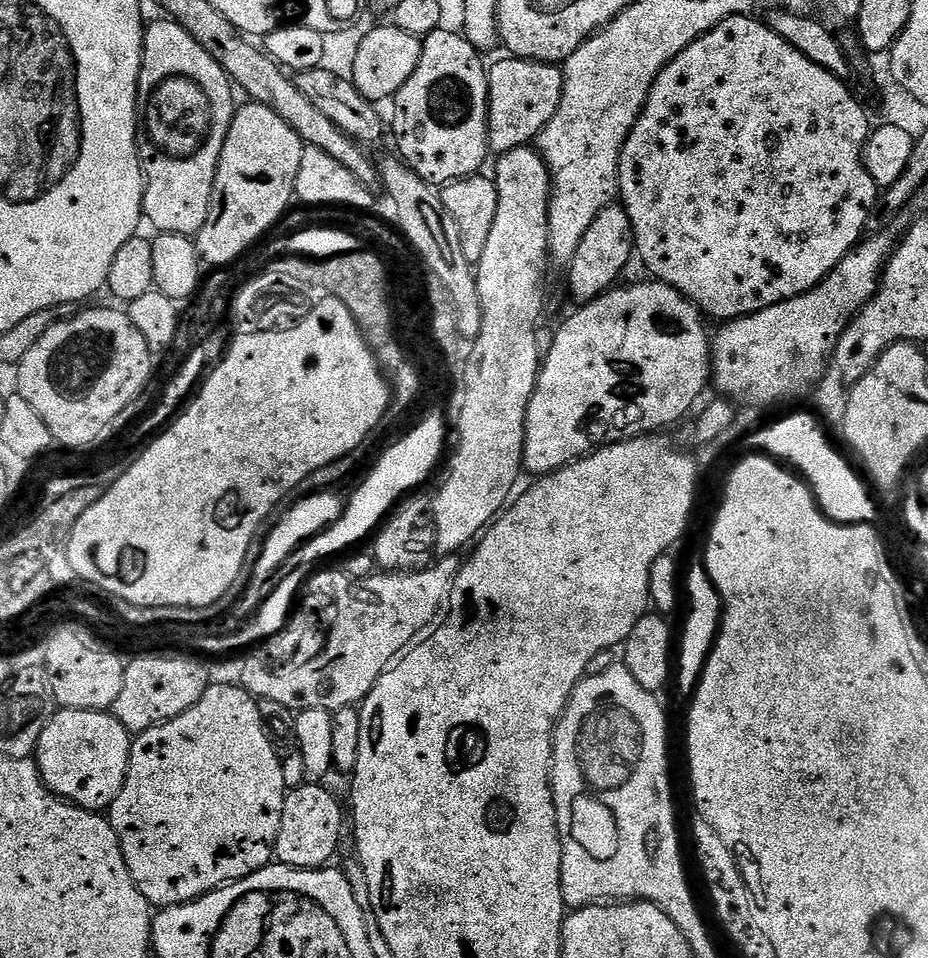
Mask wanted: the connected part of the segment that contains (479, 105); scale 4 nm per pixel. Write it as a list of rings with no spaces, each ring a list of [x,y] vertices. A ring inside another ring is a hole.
[[[441,26],[429,36],[423,37],[420,45],[418,66],[414,74],[396,91],[392,108],[390,132],[396,135],[400,147],[399,159],[413,168],[427,184],[443,186],[455,180],[465,180],[481,171],[484,159],[490,156],[488,147],[488,78],[489,69],[483,64],[482,54],[470,46],[470,42],[459,31],[447,32]]]

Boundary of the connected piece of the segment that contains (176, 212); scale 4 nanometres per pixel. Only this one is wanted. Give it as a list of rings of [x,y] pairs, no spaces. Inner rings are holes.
[[[160,18],[157,24],[149,23],[145,27],[136,95],[136,149],[145,178],[143,219],[147,223],[149,220],[157,228],[157,233],[195,237],[206,222],[222,146],[238,107],[237,101],[232,101],[232,92],[234,85],[222,66],[218,66],[218,62],[190,38],[182,25]]]

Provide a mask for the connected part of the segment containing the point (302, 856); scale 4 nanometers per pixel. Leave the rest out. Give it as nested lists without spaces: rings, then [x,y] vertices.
[[[301,783],[301,788],[296,788],[287,793],[282,806],[282,822],[278,830],[274,856],[279,863],[287,868],[315,868],[317,870],[333,863],[332,855],[340,848],[340,835],[346,832],[346,812],[340,809],[340,804],[320,784]]]

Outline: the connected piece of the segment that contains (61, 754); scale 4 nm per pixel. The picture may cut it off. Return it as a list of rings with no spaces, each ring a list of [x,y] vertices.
[[[60,708],[46,726],[46,730],[42,730],[42,738],[36,747],[34,759],[45,786],[56,796],[70,804],[77,804],[87,812],[103,813],[111,809],[114,798],[118,798],[122,790],[132,742],[133,737],[111,711],[95,712],[81,708]]]

